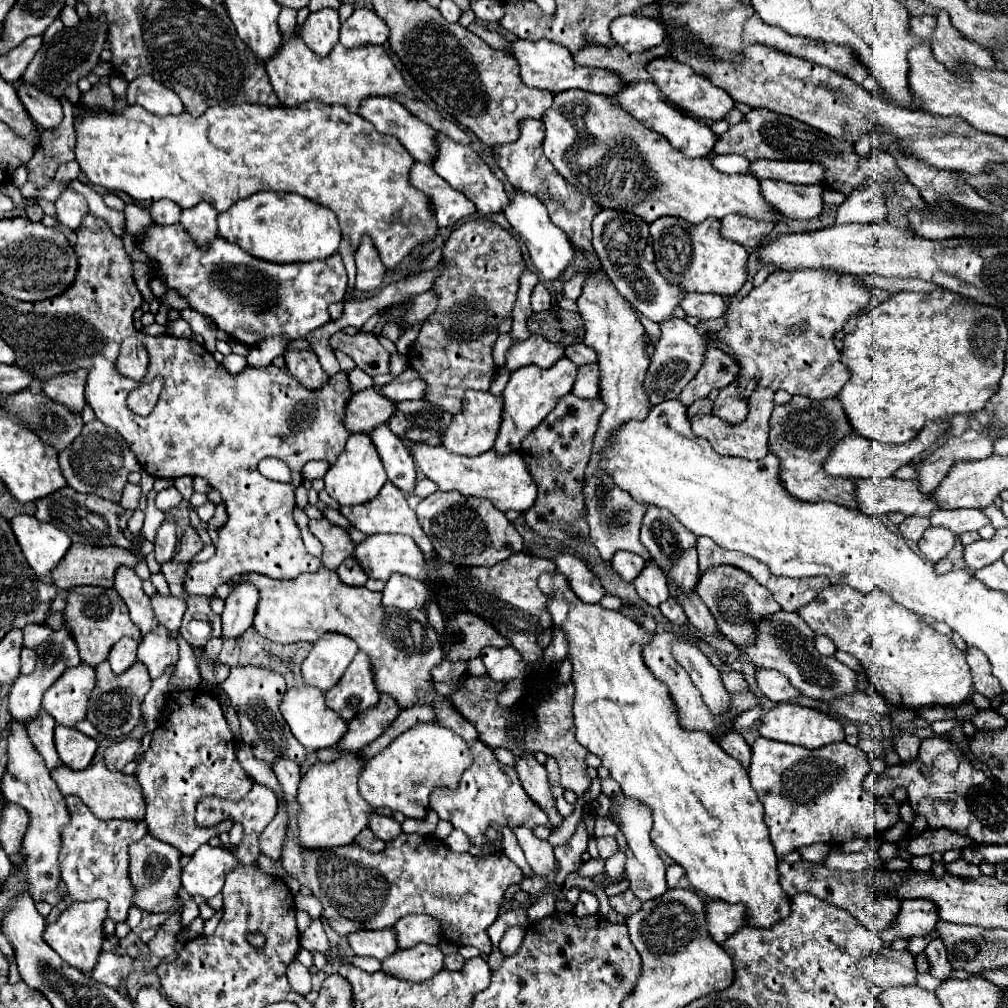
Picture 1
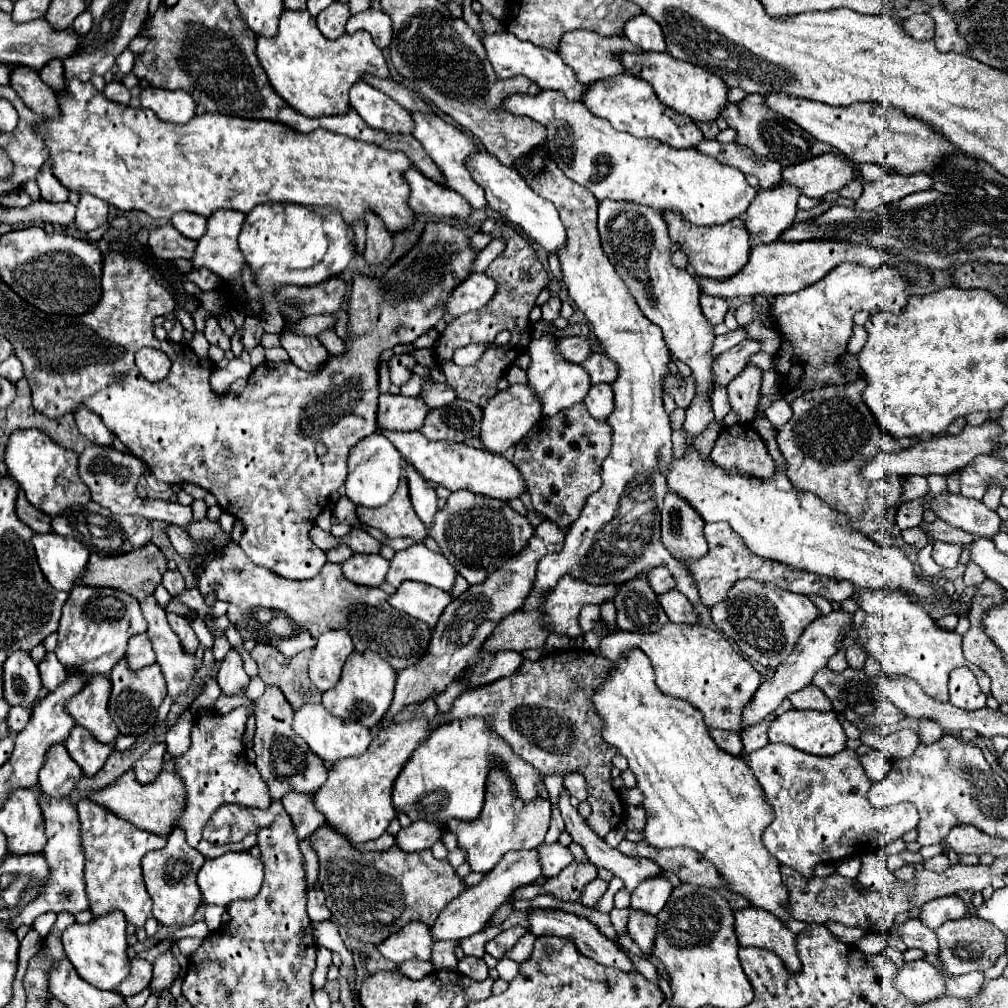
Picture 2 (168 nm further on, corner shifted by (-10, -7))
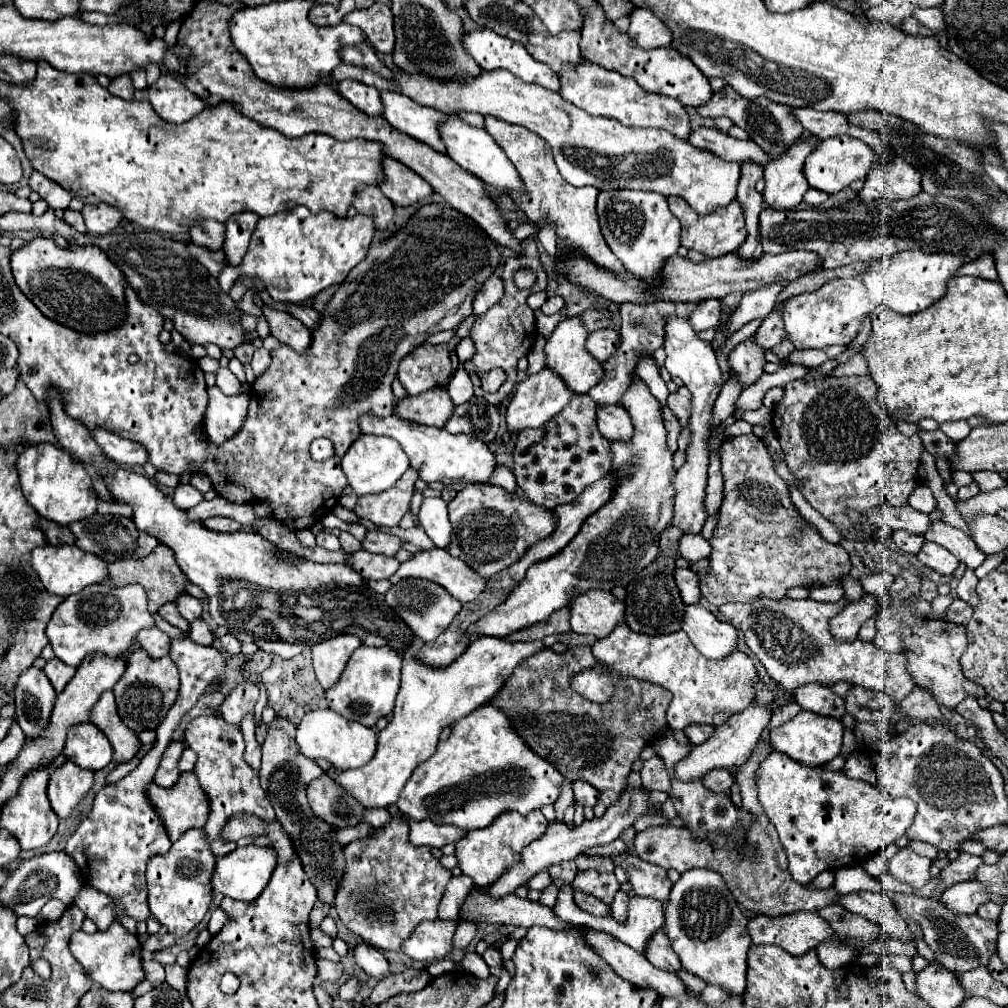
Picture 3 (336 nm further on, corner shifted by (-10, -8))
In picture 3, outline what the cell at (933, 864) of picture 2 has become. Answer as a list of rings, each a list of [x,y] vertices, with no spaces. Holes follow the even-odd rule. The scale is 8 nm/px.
[[[960,853],[958,859],[954,859],[946,869],[940,871],[942,887],[934,893],[934,897],[938,897],[946,887],[950,887],[950,885],[954,885],[954,883],[974,879],[974,873],[978,871],[978,867],[980,867],[982,863],[984,863],[982,857],[976,857],[976,855],[970,855],[970,853]]]

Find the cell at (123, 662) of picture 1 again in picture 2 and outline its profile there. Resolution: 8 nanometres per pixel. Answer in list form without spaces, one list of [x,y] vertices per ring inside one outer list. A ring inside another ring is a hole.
[[[138,634],[138,636],[132,636],[128,640],[126,662],[128,662],[128,668],[130,670],[140,670],[140,668],[150,666],[150,664],[156,662],[152,644],[150,644],[150,640],[148,640],[146,634]]]

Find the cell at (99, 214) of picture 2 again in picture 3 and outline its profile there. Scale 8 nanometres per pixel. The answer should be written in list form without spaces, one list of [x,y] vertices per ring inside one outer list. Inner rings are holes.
[[[84,205],[82,215],[86,221],[88,233],[94,233],[94,235],[110,233],[124,219],[122,211],[112,205]]]

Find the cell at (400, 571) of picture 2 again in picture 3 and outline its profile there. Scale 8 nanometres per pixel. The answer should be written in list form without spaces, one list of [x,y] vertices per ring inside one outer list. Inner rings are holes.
[[[432,547],[414,555],[410,561],[402,563],[390,583],[398,583],[400,579],[420,577],[430,579],[442,585],[450,595],[458,597],[458,601],[468,603],[474,601],[486,587],[486,579],[480,577],[474,569],[470,569],[464,561],[446,553],[446,549]]]

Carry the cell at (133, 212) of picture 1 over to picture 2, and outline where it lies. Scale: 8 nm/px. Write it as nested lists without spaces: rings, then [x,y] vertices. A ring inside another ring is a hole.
[[[162,224],[152,228],[148,244],[154,256],[160,260],[174,260],[174,258],[190,260],[194,252],[194,240],[184,238],[172,224]]]

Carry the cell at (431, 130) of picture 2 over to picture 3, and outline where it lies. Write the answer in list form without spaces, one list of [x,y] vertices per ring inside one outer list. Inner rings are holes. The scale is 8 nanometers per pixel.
[[[382,91],[380,101],[384,105],[382,115],[390,125],[394,125],[394,129],[428,143],[436,151],[446,151],[442,149],[442,141],[438,137],[438,123],[446,121],[444,113],[438,113],[436,109],[420,105],[414,99],[394,91]]]

